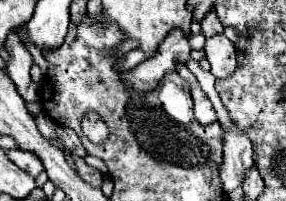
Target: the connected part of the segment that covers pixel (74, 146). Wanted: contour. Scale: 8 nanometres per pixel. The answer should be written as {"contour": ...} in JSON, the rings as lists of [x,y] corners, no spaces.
{"contour":[[[58,126],[56,129],[58,137],[63,141],[64,145],[73,154],[84,158],[87,154],[85,148],[83,147],[78,135],[70,128],[64,126]]]}

